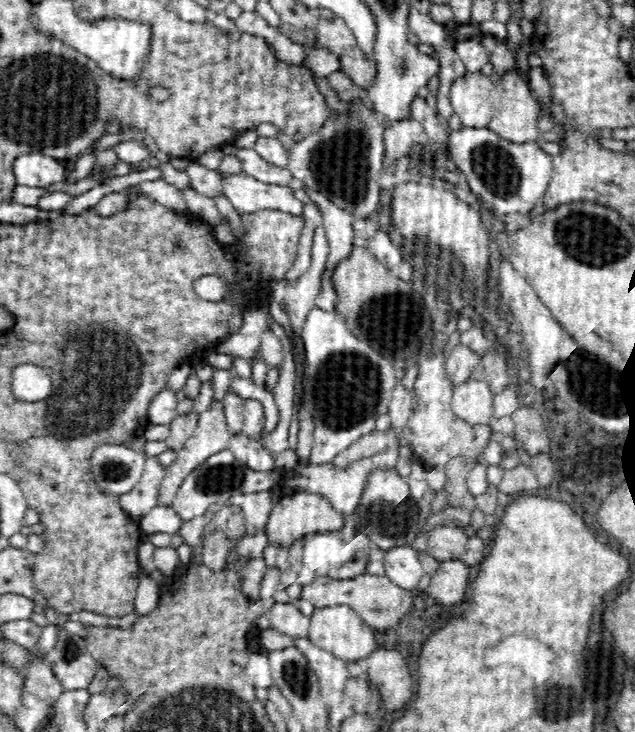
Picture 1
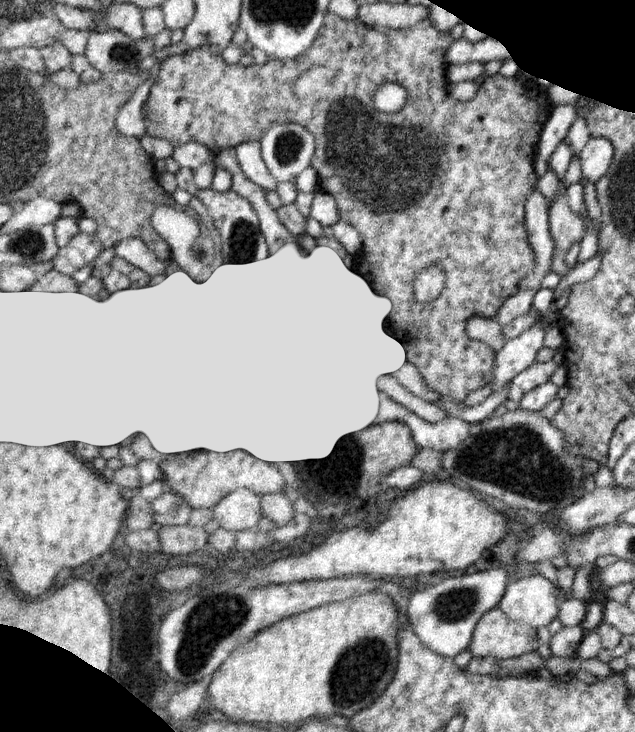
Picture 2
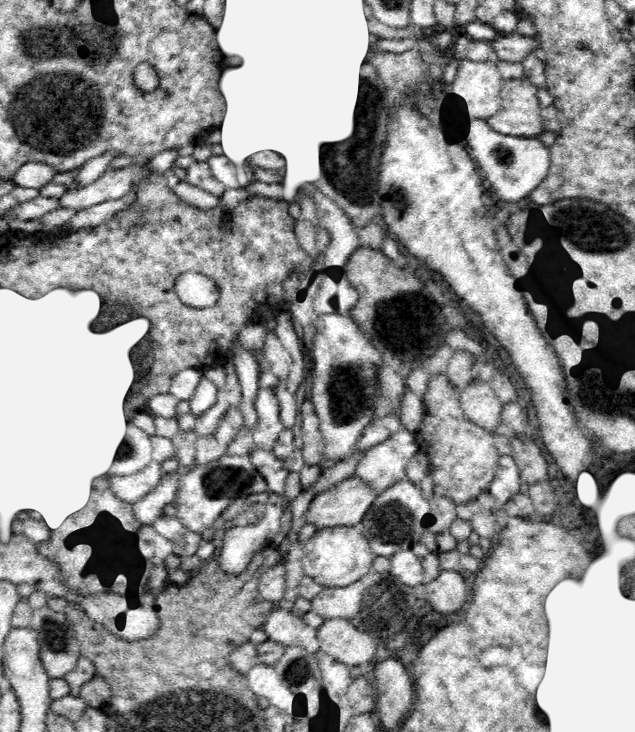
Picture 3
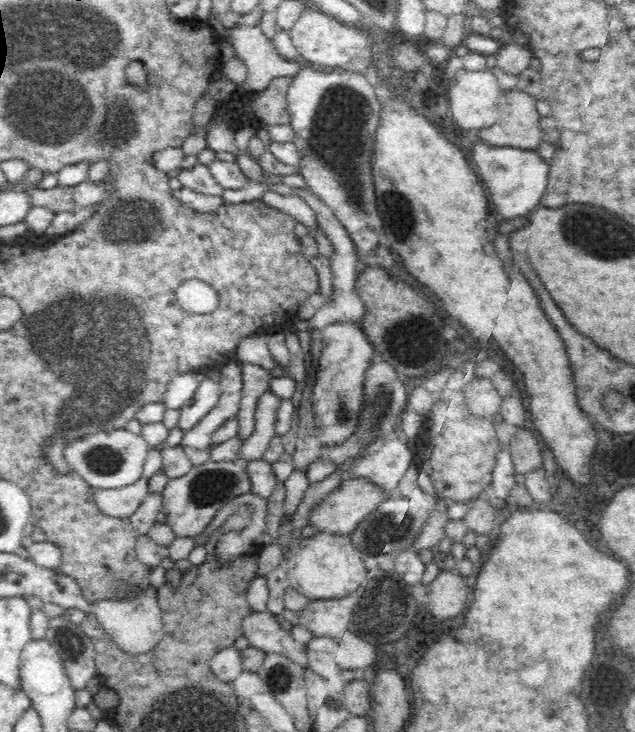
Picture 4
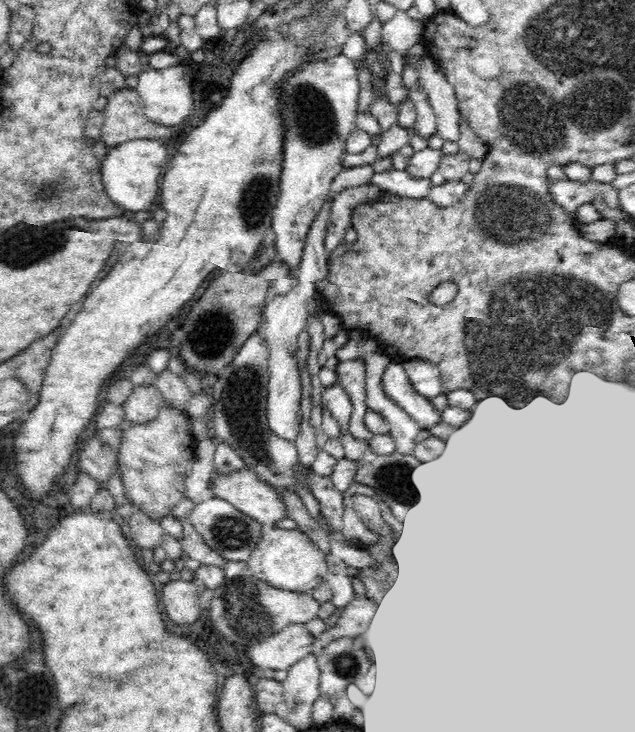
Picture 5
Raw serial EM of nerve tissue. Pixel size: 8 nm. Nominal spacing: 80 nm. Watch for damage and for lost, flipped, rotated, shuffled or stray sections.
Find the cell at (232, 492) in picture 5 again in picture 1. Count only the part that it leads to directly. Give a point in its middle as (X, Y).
(295, 516)

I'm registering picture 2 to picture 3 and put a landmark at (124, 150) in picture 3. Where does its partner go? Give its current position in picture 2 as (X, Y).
(591, 245)

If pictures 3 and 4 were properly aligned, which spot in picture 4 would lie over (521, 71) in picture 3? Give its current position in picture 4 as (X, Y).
(520, 80)

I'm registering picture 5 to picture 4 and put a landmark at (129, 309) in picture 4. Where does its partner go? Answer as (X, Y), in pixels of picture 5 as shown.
(509, 298)

